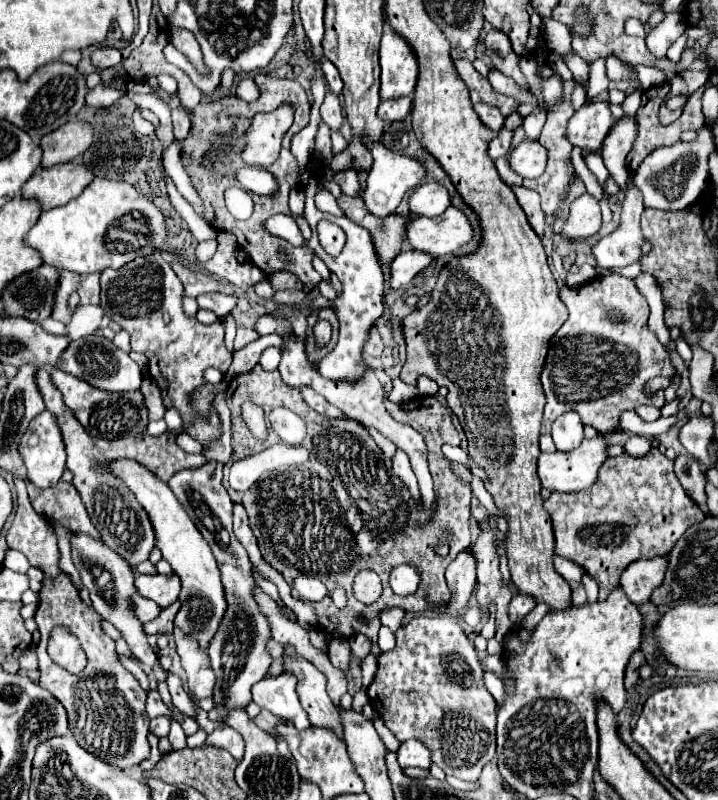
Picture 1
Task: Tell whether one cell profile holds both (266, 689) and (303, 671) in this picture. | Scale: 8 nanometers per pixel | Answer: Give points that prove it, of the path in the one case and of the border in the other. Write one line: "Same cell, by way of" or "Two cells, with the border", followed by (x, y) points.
Two cells, with the border (283, 672), (291, 673), (296, 677), (296, 691), (300, 705), (307, 713), (311, 726)

